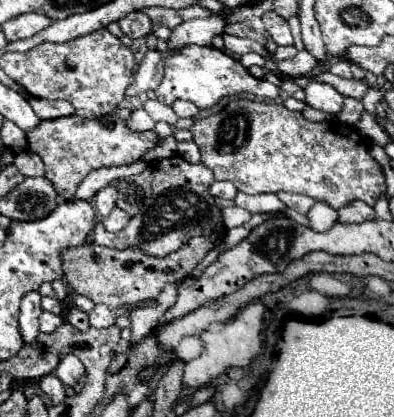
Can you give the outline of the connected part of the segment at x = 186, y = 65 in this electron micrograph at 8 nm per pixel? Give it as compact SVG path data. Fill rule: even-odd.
M187 46L181 52L169 52L169 56L163 62L165 62L165 76L155 94L157 100L167 106L171 106L173 100L181 98L193 102L199 110L205 110L215 106L221 98L241 92L251 92L261 98L277 98L279 94L279 88L275 84L253 78L247 72L247 68L241 66L241 62L237 62L233 56L213 46Z

